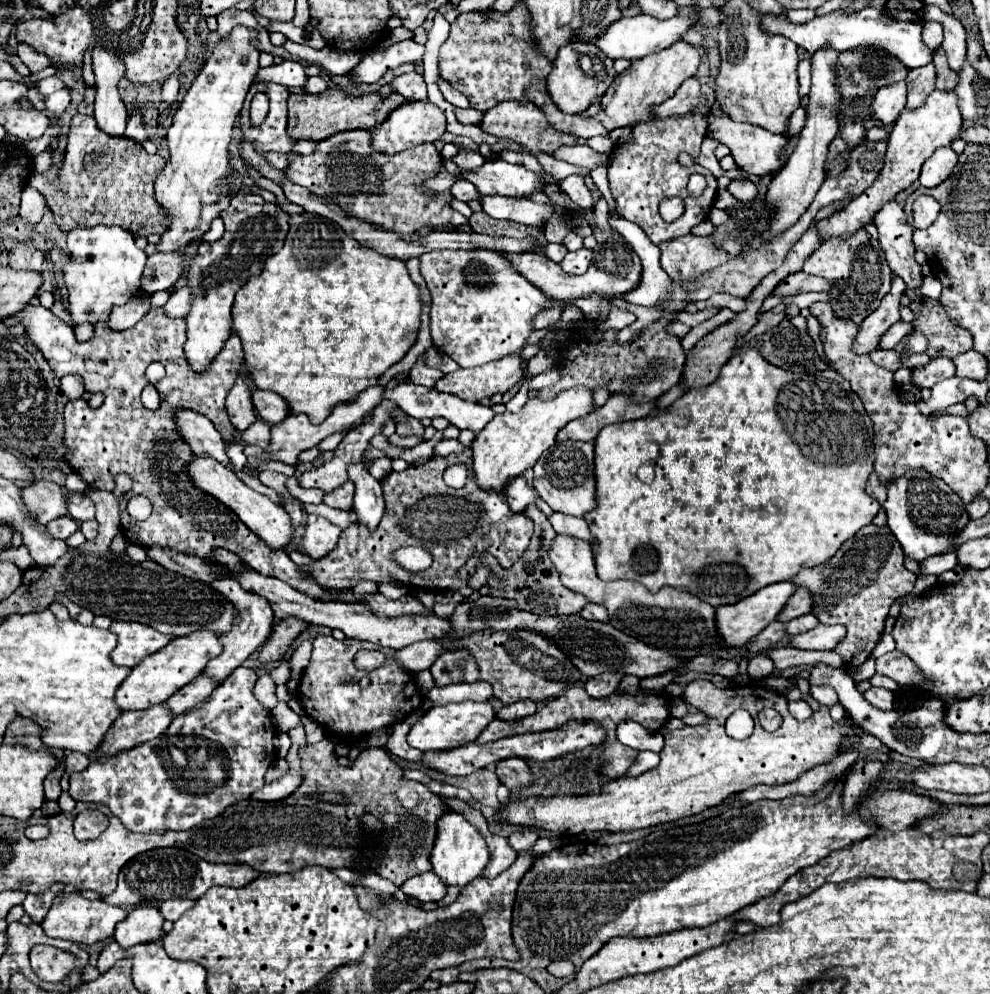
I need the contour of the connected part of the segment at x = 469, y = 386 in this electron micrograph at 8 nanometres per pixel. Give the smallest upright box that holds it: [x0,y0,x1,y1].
[434,354,524,402]

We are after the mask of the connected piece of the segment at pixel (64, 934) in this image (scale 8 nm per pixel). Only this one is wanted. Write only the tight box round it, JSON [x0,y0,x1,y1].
[42,892,126,944]

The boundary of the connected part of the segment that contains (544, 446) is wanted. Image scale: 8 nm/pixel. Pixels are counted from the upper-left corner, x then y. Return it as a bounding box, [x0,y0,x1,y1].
[472,388,592,492]

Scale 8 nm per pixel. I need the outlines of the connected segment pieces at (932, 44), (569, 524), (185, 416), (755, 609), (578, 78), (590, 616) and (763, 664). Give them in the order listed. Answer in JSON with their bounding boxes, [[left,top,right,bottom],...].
[[922,22,942,48],[548,512,592,542],[176,410,230,468],[716,582,796,648],[548,42,616,114],[580,602,608,622],[748,654,774,678]]

